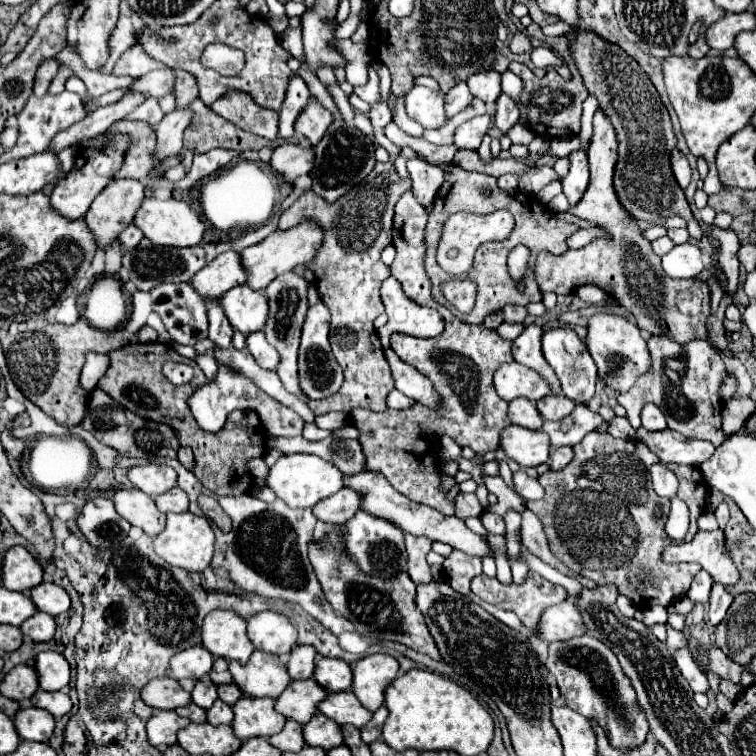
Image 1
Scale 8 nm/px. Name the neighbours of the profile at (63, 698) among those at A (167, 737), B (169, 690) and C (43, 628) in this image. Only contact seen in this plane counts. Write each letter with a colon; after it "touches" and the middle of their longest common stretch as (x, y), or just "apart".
A: apart
B: apart
C: apart

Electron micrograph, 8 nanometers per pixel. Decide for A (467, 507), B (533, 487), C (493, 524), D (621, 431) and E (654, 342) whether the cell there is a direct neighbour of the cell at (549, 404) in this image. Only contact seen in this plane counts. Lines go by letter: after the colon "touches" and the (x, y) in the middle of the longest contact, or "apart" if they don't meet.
A: apart
B: apart
C: apart
D: apart
E: apart

